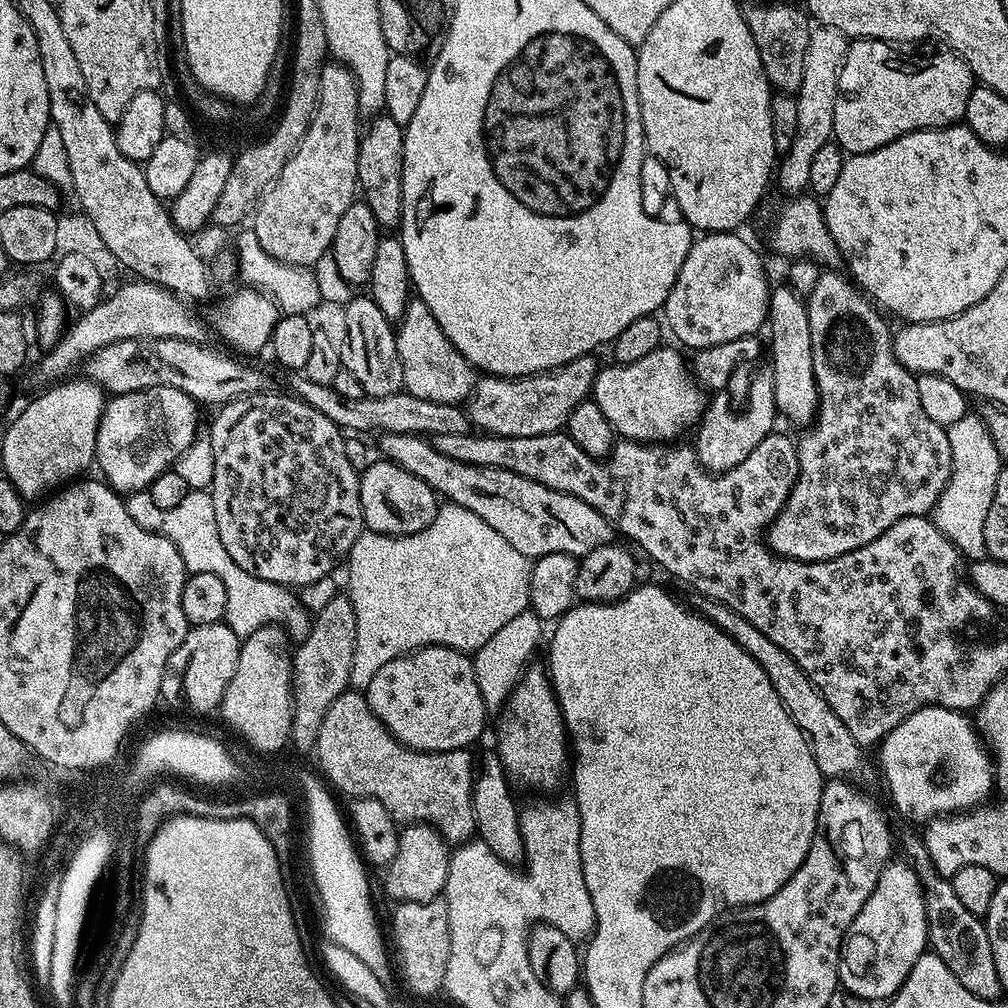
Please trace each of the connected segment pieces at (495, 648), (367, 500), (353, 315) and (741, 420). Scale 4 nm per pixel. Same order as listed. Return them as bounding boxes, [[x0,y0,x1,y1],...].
[[472,614,545,713],[359,458,438,536],[342,295,404,397],[695,371,778,474]]

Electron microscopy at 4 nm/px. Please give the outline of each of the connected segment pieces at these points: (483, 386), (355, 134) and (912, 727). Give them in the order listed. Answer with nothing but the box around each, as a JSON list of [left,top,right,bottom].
[[466,354,602,436],[254,62,362,268],[878,705,994,822]]

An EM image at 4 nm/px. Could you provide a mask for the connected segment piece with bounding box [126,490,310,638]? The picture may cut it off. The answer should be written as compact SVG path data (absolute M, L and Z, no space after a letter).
M151 491L134 492L127 497L128 513L138 526L164 536L182 554L182 562L189 573L205 572L218 574L222 578L222 586L226 586L226 610L224 620L242 638L254 634L254 630L265 628L267 624L277 624L285 629L292 638L303 638L308 635L310 627L310 612L296 601L297 593L284 584L264 581L252 573L247 573L238 566L230 555L226 554L226 546L222 546L222 538L218 534L216 517L211 514L199 516L189 506L172 509L171 512L162 510L154 502Z

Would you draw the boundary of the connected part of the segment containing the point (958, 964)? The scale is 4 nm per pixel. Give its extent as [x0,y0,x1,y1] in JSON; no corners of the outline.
[898,832,1002,1001]

